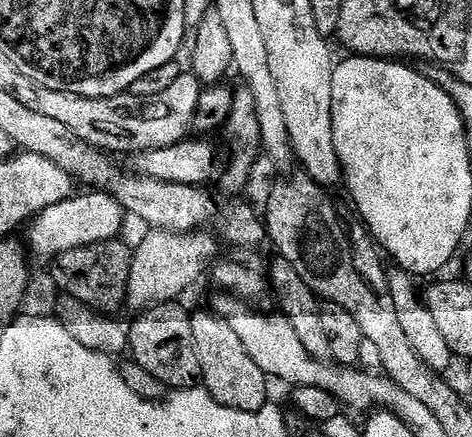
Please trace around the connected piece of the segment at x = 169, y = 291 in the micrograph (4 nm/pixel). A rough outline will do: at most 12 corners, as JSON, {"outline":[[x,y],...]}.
{"outline":[[149,229],[132,251],[132,312],[177,301],[217,257],[208,232]]}

